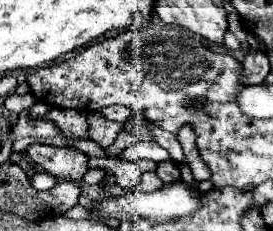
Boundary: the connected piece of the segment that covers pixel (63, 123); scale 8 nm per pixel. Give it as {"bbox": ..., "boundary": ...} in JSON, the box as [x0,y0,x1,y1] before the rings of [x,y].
{"bbox":[45,108,87,140],"boundary":[[[51,108],[45,118],[57,122],[57,126],[61,128],[61,132],[71,138],[71,140],[79,140],[79,138],[87,138],[87,116],[77,112],[77,110],[61,110],[61,108]]]}

